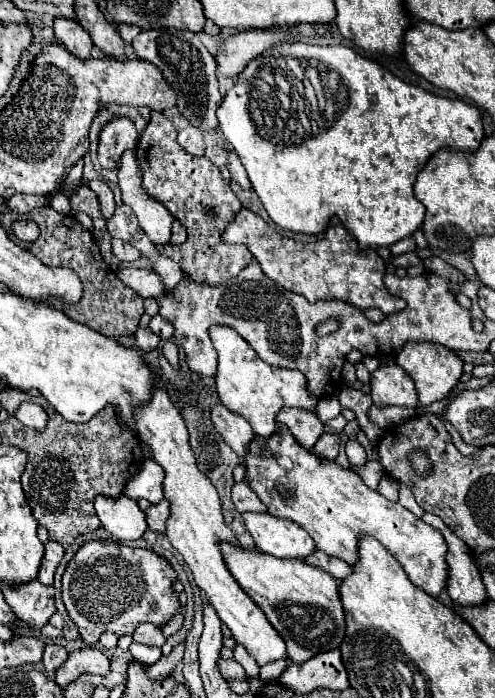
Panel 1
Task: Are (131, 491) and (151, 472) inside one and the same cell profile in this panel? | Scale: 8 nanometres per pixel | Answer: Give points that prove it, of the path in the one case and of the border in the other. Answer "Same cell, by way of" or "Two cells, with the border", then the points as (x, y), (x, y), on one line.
Same cell, by way of (141, 483)

